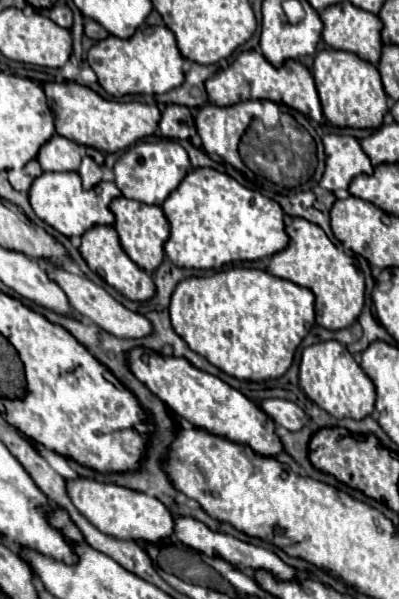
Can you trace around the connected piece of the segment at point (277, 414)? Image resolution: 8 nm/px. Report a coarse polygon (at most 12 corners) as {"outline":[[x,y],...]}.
{"outline":[[260,400],[258,406],[288,430],[308,416],[290,400]]}

